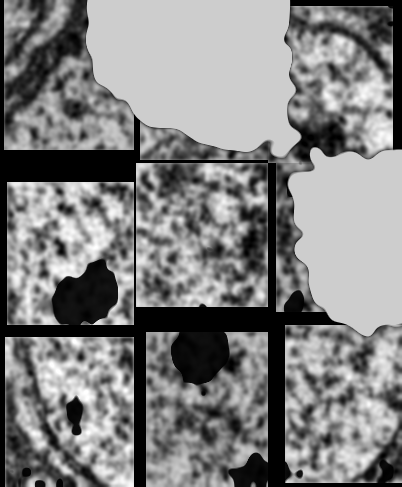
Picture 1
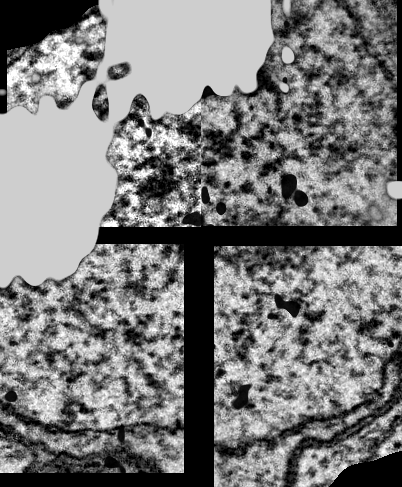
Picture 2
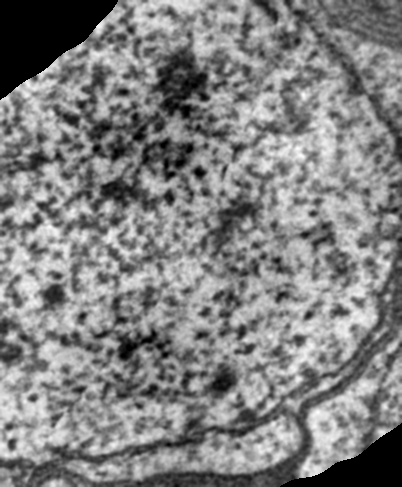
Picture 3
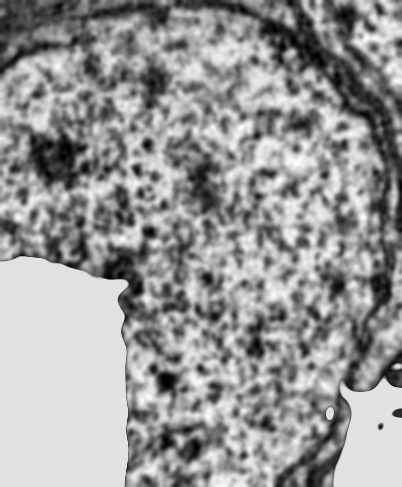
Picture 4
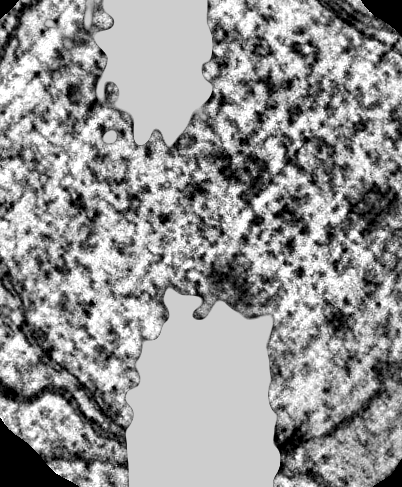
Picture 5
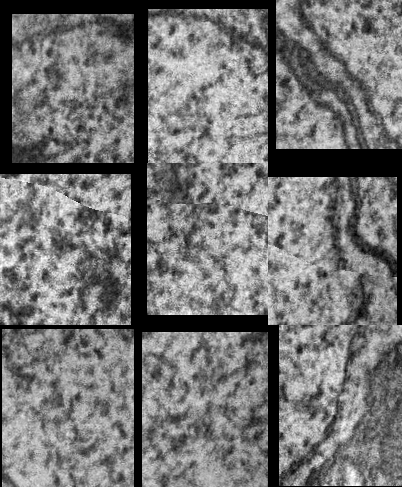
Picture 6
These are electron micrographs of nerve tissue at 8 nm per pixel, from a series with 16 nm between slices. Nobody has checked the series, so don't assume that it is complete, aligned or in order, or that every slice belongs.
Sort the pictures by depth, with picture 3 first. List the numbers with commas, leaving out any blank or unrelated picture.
3, 4, 5, 1, 6, 2

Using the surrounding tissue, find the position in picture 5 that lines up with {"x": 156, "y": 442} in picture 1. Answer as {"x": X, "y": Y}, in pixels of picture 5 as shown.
{"x": 32, "y": 124}

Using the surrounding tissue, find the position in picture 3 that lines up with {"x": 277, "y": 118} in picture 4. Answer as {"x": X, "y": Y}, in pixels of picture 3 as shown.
{"x": 330, "y": 243}

